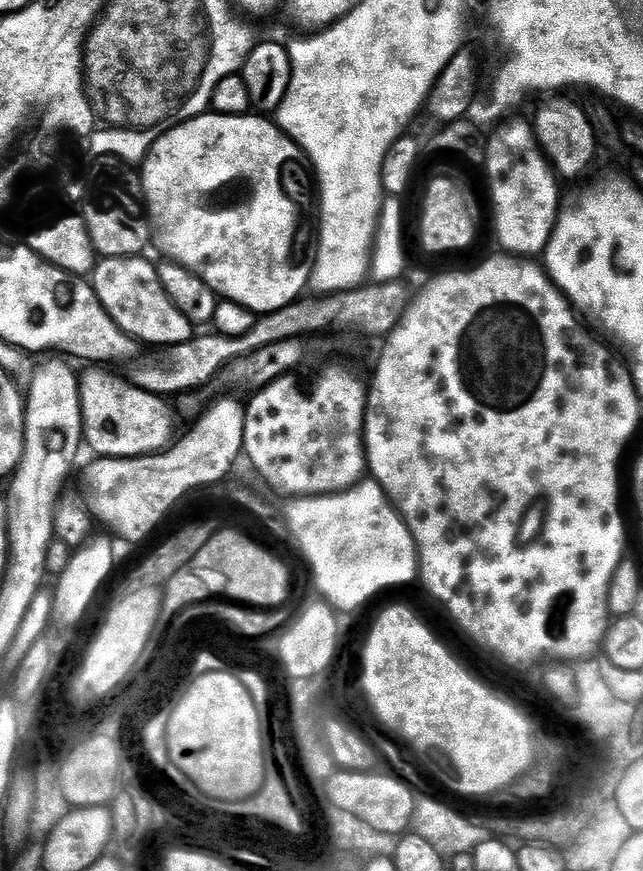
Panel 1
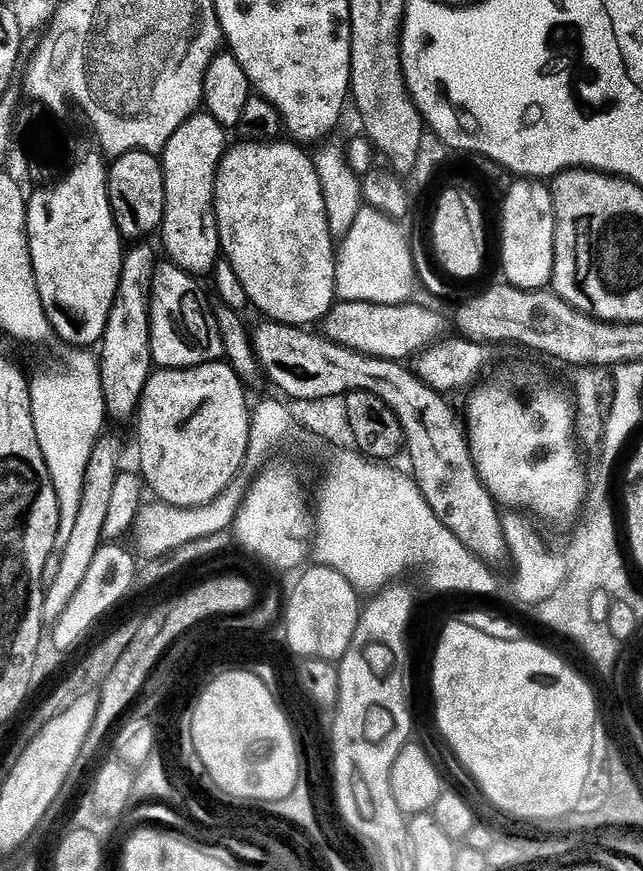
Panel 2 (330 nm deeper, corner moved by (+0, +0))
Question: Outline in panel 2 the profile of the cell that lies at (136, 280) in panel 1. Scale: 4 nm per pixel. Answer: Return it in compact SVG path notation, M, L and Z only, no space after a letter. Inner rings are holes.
M162 262L155 265L155 273L151 282L151 295L150 295L150 311L151 311L151 346L152 346L152 359L160 368L193 368L199 364L215 364L225 359L224 354L224 336L218 330L218 322L216 321L216 314L213 305L208 305L208 300L204 297L204 292L200 289L201 281L190 275L188 272L181 270L176 264L171 262Z

